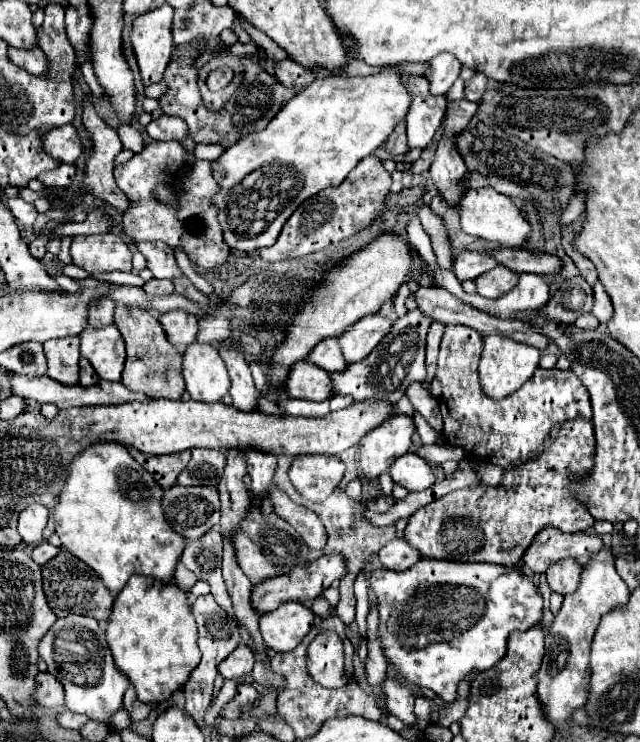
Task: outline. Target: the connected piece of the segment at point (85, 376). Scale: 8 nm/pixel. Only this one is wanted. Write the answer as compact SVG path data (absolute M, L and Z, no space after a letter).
M84 357L80 359L80 385L94 385L94 383L98 383L100 379L98 379L98 375L96 375L96 371L90 367L90 361L86 361Z

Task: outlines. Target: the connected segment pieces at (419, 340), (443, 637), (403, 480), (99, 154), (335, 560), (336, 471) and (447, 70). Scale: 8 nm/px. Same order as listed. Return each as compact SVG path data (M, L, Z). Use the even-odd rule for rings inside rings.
M408 311L404 317L396 319L390 335L386 335L386 339L382 339L382 343L378 343L378 347L374 347L374 351L366 359L350 363L346 371L334 371L334 375L330 375L334 393L352 395L354 401L378 399L396 405L404 397L410 383L422 381L426 377L424 345L430 323L432 319L426 319L426 315L422 315L420 311Z
M420 559L414 567L400 573L384 567L376 569L370 577L370 589L380 601L380 641L388 661L406 683L428 687L444 701L456 699L458 683L470 673L486 671L504 657L508 635L512 631L526 631L542 619L542 595L532 579L516 567Z
M412 451L394 461L394 465L390 467L390 477L396 485L402 485L410 491L430 489L436 481L436 475L430 465Z
M90 93L82 97L82 107L84 107L84 111L82 111L82 123L84 123L84 127L86 127L88 135L90 135L92 153L90 153L90 157L86 159L84 187L80 189L78 195L84 195L86 191L90 191L92 195L100 197L104 203L112 205L118 213L124 213L124 211L130 207L130 201L126 199L126 195L122 195L122 191L118 191L118 185L116 185L114 175L112 175L112 171L114 171L114 157L124 149L124 147L122 147L122 141L120 141L118 133L116 133L112 127L108 127L106 121L96 113L96 109L94 109L94 97L92 97Z
M320 555L318 559L304 563L302 567L300 565L294 567L286 575L278 575L274 579L266 579L266 581L254 585L250 601L252 601L254 611L258 611L258 615L270 613L270 611L274 611L276 607L280 607L282 603L288 603L288 601L298 601L298 603L308 605L316 597L320 597L334 581L342 579L342 575L346 575L346 561L340 555Z
M298 455L288 471L294 489L312 503L322 503L342 481L344 463L328 455Z
M440 53L434 59L430 59L428 65L430 67L424 73L424 77L430 81L430 91L434 95L448 93L448 89L452 87L452 83L460 75L462 63L458 63L458 59L454 55L450 55L450 53Z

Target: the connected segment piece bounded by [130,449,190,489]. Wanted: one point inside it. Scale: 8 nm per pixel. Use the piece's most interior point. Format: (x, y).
(165, 468)

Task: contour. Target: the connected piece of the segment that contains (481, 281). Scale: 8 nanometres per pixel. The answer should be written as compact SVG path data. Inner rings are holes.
M496 265L492 271L482 273L474 283L478 295L488 299L498 299L518 283L518 275L514 271L508 271L508 267Z

